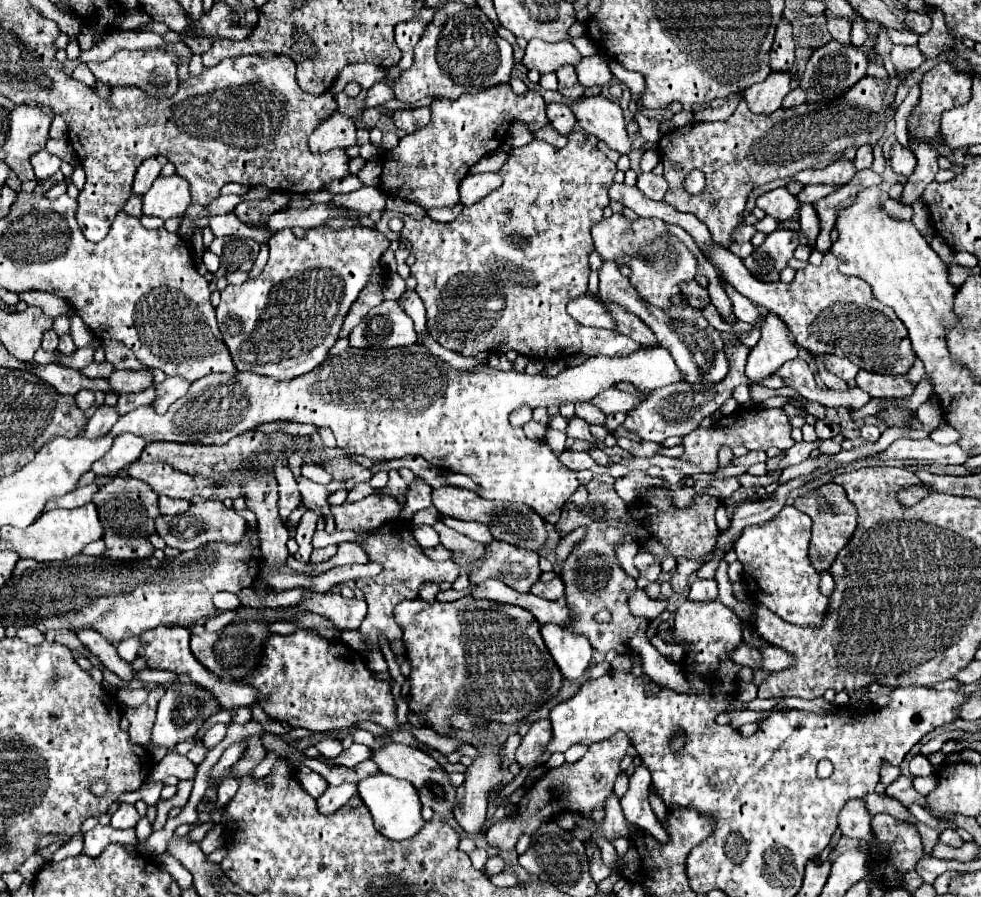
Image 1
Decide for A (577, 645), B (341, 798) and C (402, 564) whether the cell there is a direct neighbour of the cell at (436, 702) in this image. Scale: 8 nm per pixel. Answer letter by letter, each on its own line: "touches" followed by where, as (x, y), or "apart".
A: touches (549, 652)
B: apart
C: touches (394, 616)

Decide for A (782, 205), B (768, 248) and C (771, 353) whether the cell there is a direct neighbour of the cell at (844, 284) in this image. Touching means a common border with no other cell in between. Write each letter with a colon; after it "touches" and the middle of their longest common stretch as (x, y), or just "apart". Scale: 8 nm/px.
A: apart
B: touches (754, 276)
C: touches (785, 325)

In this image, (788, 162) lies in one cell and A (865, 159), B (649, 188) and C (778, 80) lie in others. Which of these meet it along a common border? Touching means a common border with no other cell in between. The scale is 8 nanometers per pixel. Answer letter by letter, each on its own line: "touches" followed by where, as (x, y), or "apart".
A: touches (865, 144)
B: touches (668, 186)
C: touches (759, 113)

